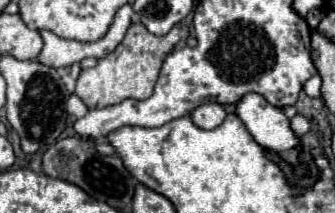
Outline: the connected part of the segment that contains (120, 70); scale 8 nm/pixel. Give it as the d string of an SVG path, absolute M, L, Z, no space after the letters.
M133 23L123 37L123 41L117 45L113 53L107 57L99 59L99 63L93 69L81 71L75 87L75 95L89 107L89 109L99 109L107 105L121 103L125 99L147 99L153 93L155 81L159 77L159 69L165 61L165 57L177 49L183 47L189 37L189 29L185 23L175 25L167 35L157 37L149 33L141 23Z

